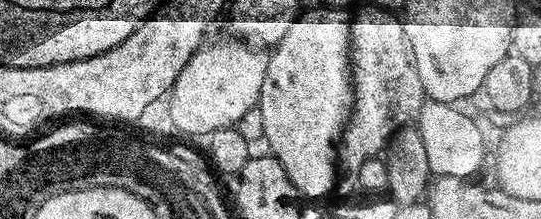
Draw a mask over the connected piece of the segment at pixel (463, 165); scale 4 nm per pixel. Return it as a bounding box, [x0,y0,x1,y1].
[416,102,486,179]

